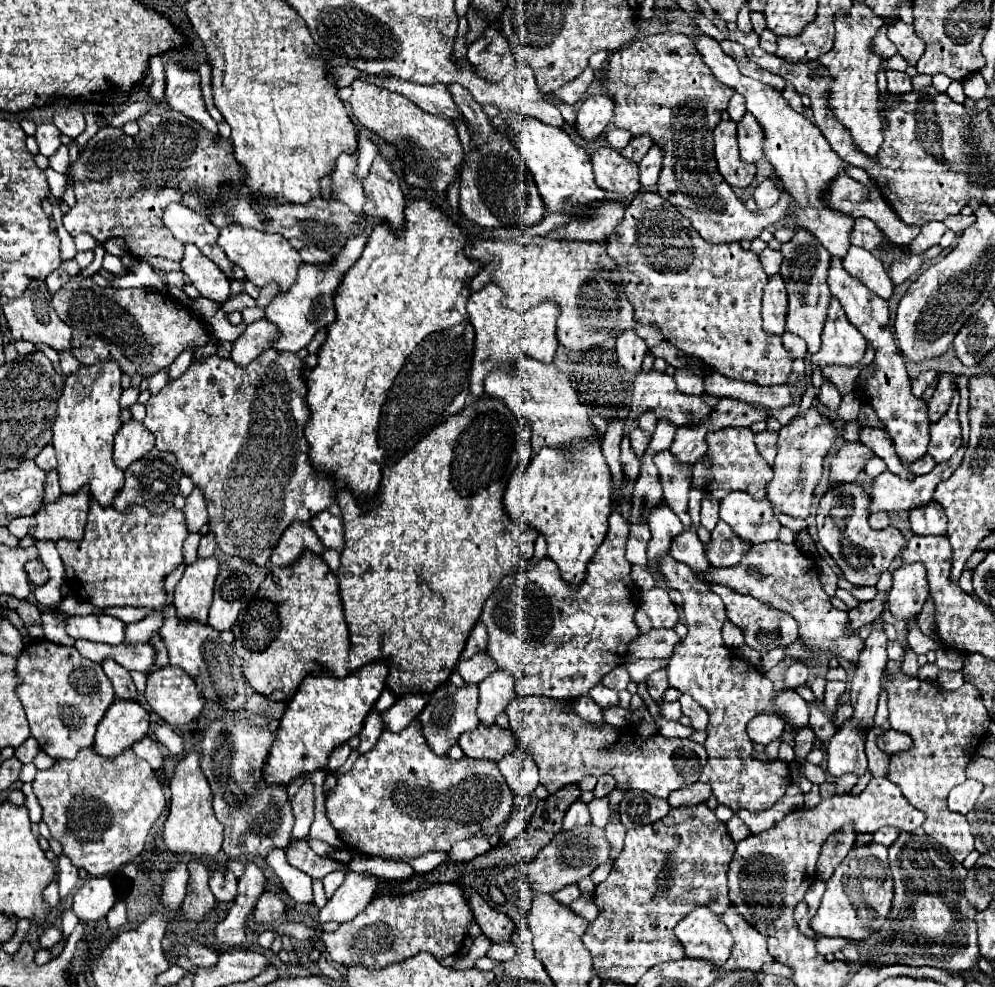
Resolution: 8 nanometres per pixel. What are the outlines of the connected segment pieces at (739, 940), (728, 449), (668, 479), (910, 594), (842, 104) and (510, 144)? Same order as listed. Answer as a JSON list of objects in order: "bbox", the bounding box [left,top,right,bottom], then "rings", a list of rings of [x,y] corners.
[{"bbox":[720,905,772,971],"rings":[[[730,905],[720,919],[728,925],[732,937],[734,937],[734,947],[724,963],[724,969],[736,971],[736,969],[750,969],[750,971],[760,971],[762,963],[772,961],[772,955],[768,953],[766,937],[760,935],[752,925],[744,923],[740,913],[736,913],[736,907]]]},{"bbox":[706,427,772,499],"rings":[[[726,427],[706,437],[708,455],[714,461],[714,473],[708,489],[724,489],[724,491],[746,491],[754,499],[762,499],[766,495],[766,483],[772,479],[770,465],[758,455],[756,445],[752,441],[752,431],[748,427]]]},{"bbox":[654,449,692,530],"rings":[[[670,449],[660,451],[654,457],[654,463],[660,471],[662,487],[664,487],[664,499],[670,505],[670,509],[680,517],[684,530],[689,529],[692,520],[688,514],[688,485],[690,485],[690,465],[680,463]]]},{"bbox":[888,565,928,619],"rings":[[[900,565],[892,573],[892,579],[894,583],[888,593],[888,605],[892,615],[896,615],[898,619],[910,619],[918,615],[928,597],[928,579],[924,565]]]},{"bbox":[818,1,884,157],"rings":[[[854,1],[850,11],[836,13],[834,23],[836,23],[834,47],[824,57],[818,57],[818,61],[828,67],[830,75],[836,77],[834,85],[830,87],[832,93],[830,107],[834,109],[838,121],[850,129],[858,149],[876,157],[876,151],[884,141],[882,121],[878,113],[878,83],[876,83],[876,73],[882,57],[872,51],[872,39],[876,37],[884,19],[876,17],[864,1]]]},{"bbox":[446,83,546,227],"rings":[[[450,83],[446,87],[466,121],[472,125],[470,161],[464,163],[460,187],[460,209],[466,219],[482,227],[530,227],[538,223],[546,215],[546,207],[514,139],[498,133],[490,125],[490,119],[482,113],[482,107],[472,99],[468,89],[458,83]]]}]

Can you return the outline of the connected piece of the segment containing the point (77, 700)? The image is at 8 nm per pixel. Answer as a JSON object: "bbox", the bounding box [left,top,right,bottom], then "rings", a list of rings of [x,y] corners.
{"bbox":[16,639,116,759],"rings":[[[40,639],[20,653],[16,675],[22,679],[16,695],[24,705],[30,733],[44,753],[52,759],[74,759],[78,749],[92,745],[98,723],[116,699],[102,665],[82,657],[76,647]]]}

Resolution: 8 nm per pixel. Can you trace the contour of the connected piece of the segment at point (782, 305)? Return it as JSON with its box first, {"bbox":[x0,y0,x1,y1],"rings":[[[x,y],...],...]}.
{"bbox":[762,273,788,335],"rings":[[[776,273],[768,279],[768,285],[764,287],[764,299],[762,299],[764,331],[782,335],[786,325],[786,311],[788,311],[786,285],[784,285],[784,279]]]}

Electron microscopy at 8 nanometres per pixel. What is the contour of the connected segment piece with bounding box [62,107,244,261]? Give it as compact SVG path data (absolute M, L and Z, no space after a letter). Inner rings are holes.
M158 107L142 115L138 125L140 133L134 137L138 155L130 159L130 165L126 165L120 173L112 173L106 183L76 183L76 205L62 215L62 225L72 237L78 233L90 233L100 243L120 237L128 243L134 257L156 255L180 261L184 255L182 241L168 235L168 229L162 223L164 207L180 201L180 189L208 189L208 183L218 185L226 179L226 169L234 171L234 177L244 175L244 169L234 157L230 157L232 141L222 135L208 133L208 129L204 129L198 121L184 117L184 113L176 109ZM132 161L136 165L132 165Z

